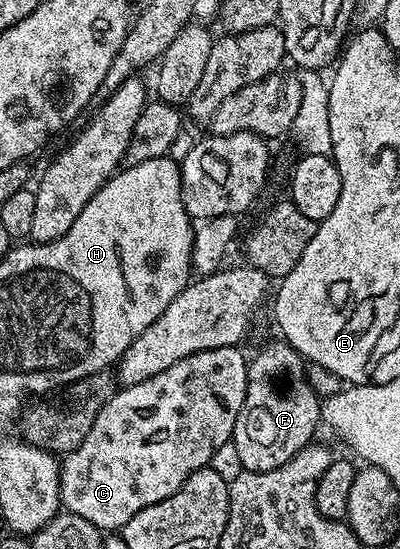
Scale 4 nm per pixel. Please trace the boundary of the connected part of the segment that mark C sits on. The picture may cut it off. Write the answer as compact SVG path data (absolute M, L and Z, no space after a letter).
M229 345L200 351L180 359L180 363L172 363L168 371L160 371L152 379L144 379L144 383L115 391L108 403L100 407L78 446L61 458L58 471L61 508L80 515L80 519L88 519L100 531L121 531L136 511L168 499L197 469L207 468L212 455L233 438L240 407L244 407L248 357L240 350Z

